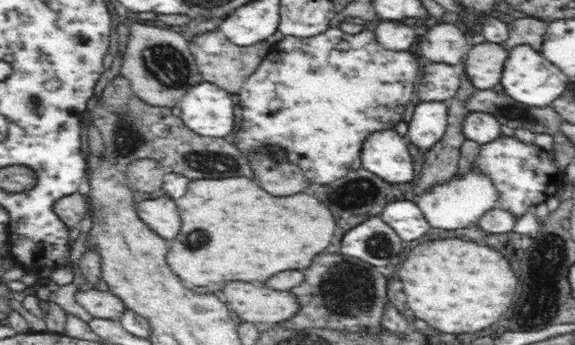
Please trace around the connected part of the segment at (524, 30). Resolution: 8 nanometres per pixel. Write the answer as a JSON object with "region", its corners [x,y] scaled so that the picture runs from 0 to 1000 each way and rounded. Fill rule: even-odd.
{"region":[[[917,46],[894,55],[883,70],[885,113],[875,130],[882,145],[899,136],[899,130],[922,130],[932,142],[943,136],[948,90],[951,90],[953,64]]]}

